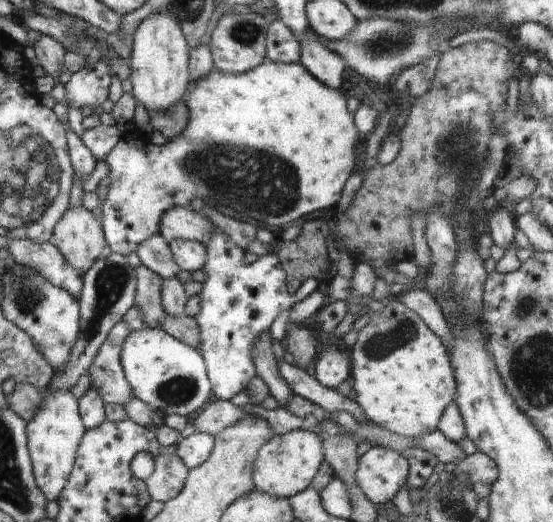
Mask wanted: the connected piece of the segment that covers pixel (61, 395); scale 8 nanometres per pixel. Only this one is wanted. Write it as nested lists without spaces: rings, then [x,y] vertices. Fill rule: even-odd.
[[[52,384],[44,387],[44,402],[34,418],[26,424],[26,444],[31,458],[34,480],[47,502],[60,496],[76,460],[76,450],[85,433],[77,398],[70,390],[56,390]]]

